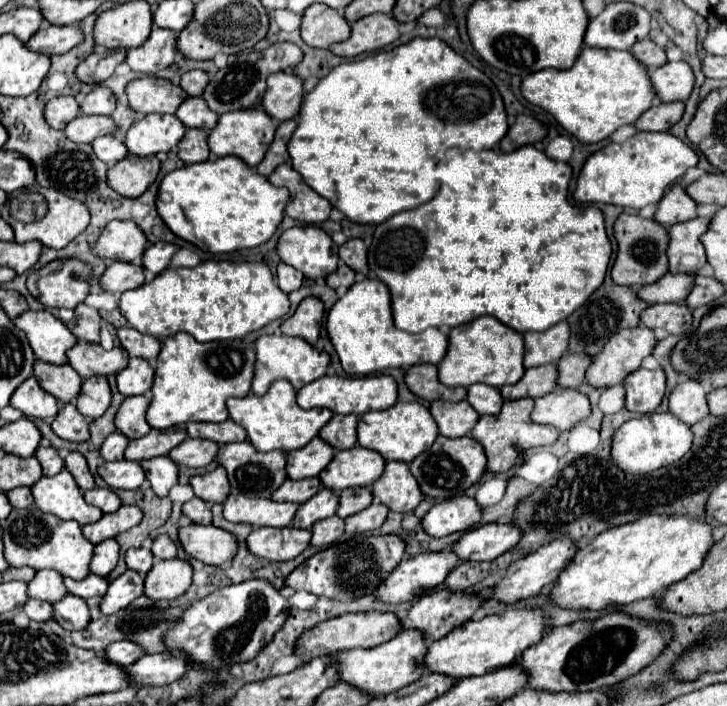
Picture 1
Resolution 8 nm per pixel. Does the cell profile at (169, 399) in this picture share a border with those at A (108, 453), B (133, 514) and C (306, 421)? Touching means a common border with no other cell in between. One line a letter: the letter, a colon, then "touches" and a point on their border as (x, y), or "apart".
A: apart
B: apart
C: touches (230, 398)

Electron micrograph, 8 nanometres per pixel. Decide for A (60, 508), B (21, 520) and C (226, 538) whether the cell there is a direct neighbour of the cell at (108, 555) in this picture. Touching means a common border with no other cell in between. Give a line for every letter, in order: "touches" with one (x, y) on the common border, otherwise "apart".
A: apart
B: touches (90, 560)
C: apart

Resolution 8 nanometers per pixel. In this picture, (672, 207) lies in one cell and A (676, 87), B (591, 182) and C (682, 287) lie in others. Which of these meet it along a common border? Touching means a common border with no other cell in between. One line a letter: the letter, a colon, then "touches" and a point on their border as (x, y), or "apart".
A: apart
B: touches (666, 191)
C: apart

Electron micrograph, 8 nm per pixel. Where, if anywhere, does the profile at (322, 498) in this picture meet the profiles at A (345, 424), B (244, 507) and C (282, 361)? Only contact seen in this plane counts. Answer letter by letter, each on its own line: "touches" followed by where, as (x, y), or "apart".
A: apart
B: touches (294, 515)
C: apart

